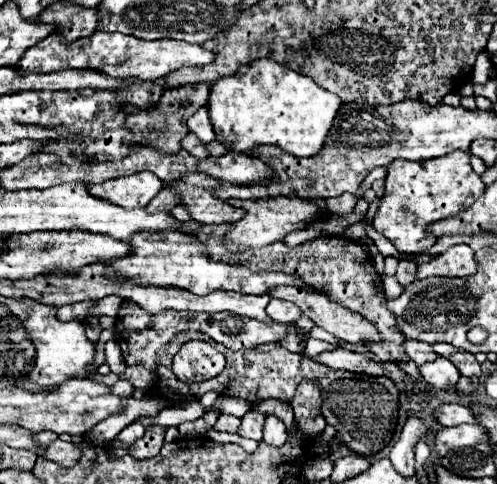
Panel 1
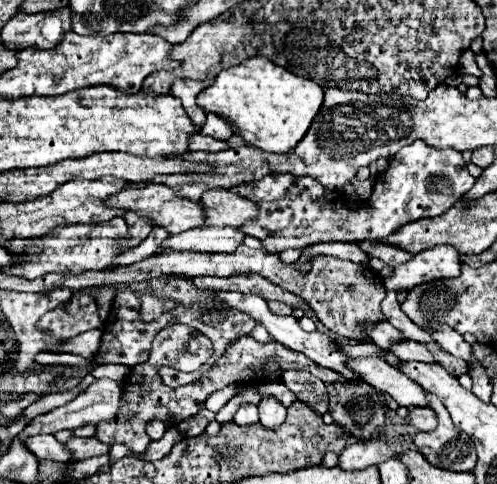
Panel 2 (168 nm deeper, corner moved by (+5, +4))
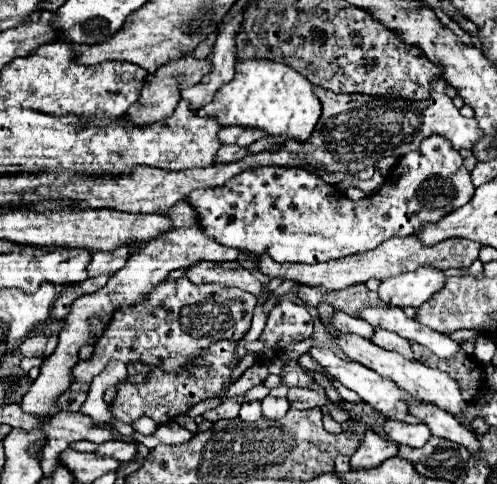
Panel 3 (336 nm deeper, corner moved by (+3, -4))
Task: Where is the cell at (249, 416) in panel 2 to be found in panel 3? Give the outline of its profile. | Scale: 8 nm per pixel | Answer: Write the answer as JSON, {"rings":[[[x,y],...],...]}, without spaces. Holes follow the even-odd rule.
{"rings":[[[245,402],[241,406],[241,414],[239,414],[243,420],[247,422],[255,422],[261,418],[261,402]]]}

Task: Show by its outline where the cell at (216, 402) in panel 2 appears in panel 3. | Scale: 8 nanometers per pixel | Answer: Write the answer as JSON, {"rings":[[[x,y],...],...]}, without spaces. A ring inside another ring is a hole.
{"rings":[[[261,382],[261,384],[257,384],[257,386],[253,386],[247,394],[245,394],[245,402],[253,402],[253,400],[263,400],[265,396],[269,394],[269,388]]]}

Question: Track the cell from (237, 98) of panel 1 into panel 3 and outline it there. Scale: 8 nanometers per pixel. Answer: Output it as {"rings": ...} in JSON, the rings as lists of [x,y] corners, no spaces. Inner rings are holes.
{"rings":[[[243,60],[235,64],[235,78],[223,84],[213,100],[197,110],[199,116],[215,116],[225,126],[251,126],[269,136],[285,136],[305,142],[319,116],[321,102],[313,94],[313,84],[293,68],[269,60]]]}

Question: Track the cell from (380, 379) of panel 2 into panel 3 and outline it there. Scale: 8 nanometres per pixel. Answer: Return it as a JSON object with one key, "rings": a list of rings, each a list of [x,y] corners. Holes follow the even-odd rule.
{"rings":[[[417,402],[411,404],[411,414],[421,418],[429,426],[433,436],[461,444],[463,448],[469,450],[471,456],[481,450],[477,436],[467,426],[463,426],[453,414],[447,414],[445,410],[437,408],[433,404],[417,404]]]}

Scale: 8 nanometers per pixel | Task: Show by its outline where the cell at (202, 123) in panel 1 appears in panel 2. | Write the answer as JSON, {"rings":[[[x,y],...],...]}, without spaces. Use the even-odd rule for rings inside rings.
{"rings":[[[207,114],[207,122],[205,122],[205,126],[201,128],[201,134],[203,134],[203,136],[217,138],[217,140],[229,140],[229,138],[233,136],[233,130],[231,130],[231,126],[227,126],[227,122],[221,120],[219,116]]]}

